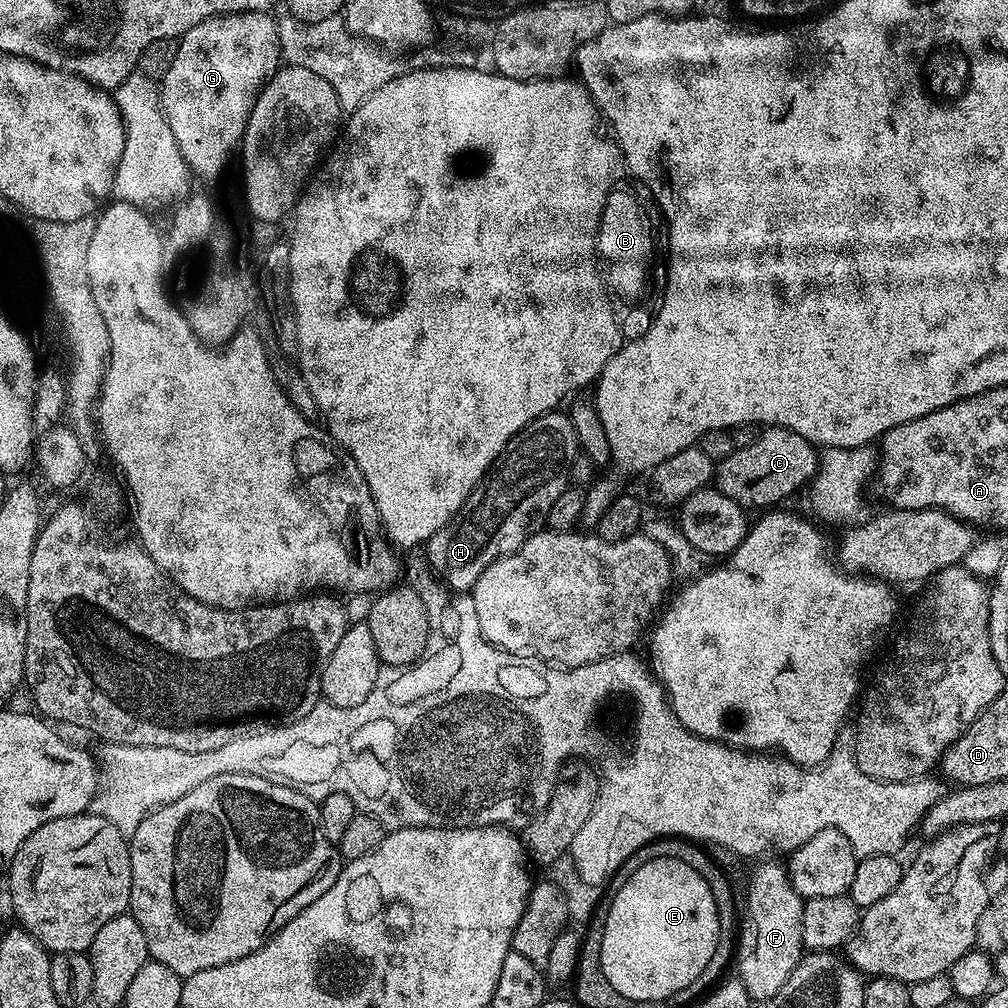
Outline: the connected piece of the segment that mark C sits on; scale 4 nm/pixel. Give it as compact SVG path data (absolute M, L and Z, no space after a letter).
M768 426L757 435L754 442L750 442L750 446L735 449L727 458L715 465L714 484L722 494L726 494L726 498L738 502L745 510L768 510L781 505L778 503L787 496L794 495L800 487L801 491L811 481L812 475L816 472L817 459L817 449L806 438L802 438L802 434L794 434L794 430L789 428Z

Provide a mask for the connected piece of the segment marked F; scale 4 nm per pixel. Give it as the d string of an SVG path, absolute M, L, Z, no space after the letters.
M760 864L748 884L748 917L743 917L738 932L738 979L744 983L753 1001L774 998L790 978L805 951L802 942L802 910L804 900L792 889L787 867L780 864Z

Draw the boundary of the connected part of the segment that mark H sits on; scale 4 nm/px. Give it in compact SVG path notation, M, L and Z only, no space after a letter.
M563 411L547 412L531 420L502 450L502 454L488 467L487 476L483 476L474 486L474 490L460 507L460 512L452 517L451 522L442 530L438 530L426 541L428 563L437 577L453 593L467 593L476 584L476 579L499 556L509 556L527 542L534 532L545 527L550 506L554 506L558 494L569 488L568 471L572 459L578 453L574 426Z

